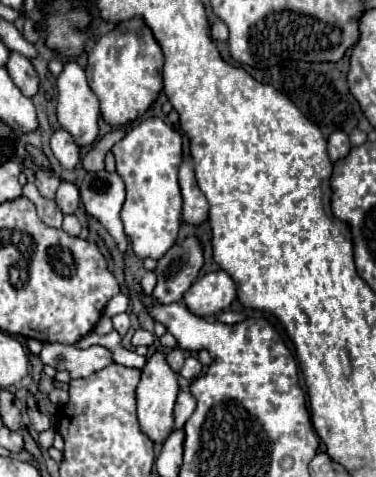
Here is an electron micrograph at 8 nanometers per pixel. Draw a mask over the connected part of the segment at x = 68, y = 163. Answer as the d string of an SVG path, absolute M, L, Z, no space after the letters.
M59 128L53 138L51 138L51 150L55 154L55 158L61 162L61 166L65 170L73 170L79 162L79 148L75 146L73 138L63 130Z

